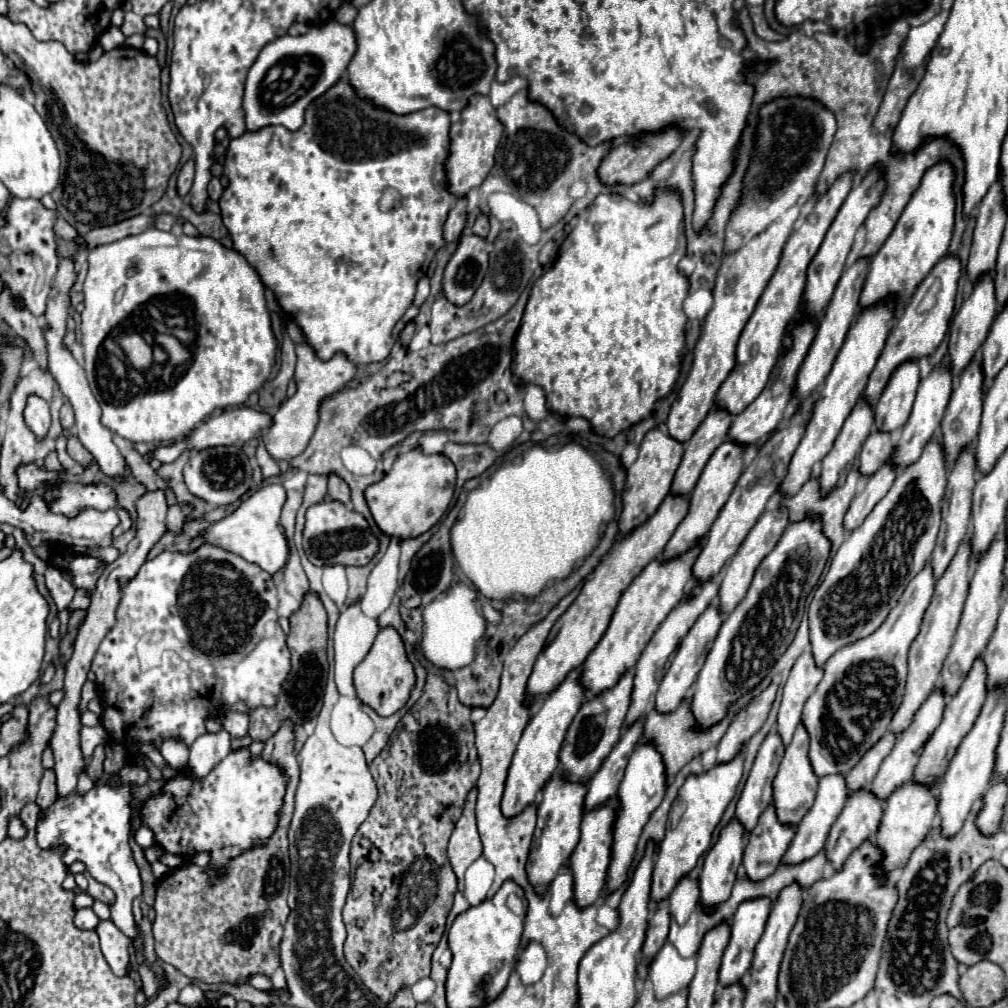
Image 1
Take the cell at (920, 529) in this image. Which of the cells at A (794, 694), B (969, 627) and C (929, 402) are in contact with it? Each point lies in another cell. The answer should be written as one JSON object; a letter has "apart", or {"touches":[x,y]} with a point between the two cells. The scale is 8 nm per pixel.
{"A":{"touches":[815,659]},"B":"apart","C":{"touches":[920,454]}}

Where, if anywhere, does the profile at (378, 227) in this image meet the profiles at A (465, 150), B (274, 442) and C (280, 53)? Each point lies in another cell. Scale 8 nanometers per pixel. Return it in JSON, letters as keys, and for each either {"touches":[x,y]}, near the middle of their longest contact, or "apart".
{"A":{"touches":[444,162]},"B":{"touches":[331,357]},"C":{"touches":[304,114]}}

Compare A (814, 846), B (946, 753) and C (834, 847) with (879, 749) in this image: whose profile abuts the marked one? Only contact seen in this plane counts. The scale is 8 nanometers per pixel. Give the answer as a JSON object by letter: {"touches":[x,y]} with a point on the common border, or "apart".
{"A":{"touches":[847,783]},"B":"apart","C":{"touches":[859,788]}}

